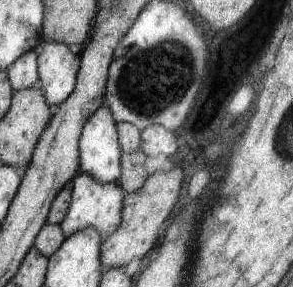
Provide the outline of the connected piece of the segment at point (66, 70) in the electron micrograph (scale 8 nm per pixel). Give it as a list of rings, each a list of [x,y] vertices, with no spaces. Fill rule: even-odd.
[[[47,40],[40,46],[37,87],[47,97],[48,104],[63,103],[78,83],[75,77],[78,77],[79,55],[75,55],[65,42]]]

